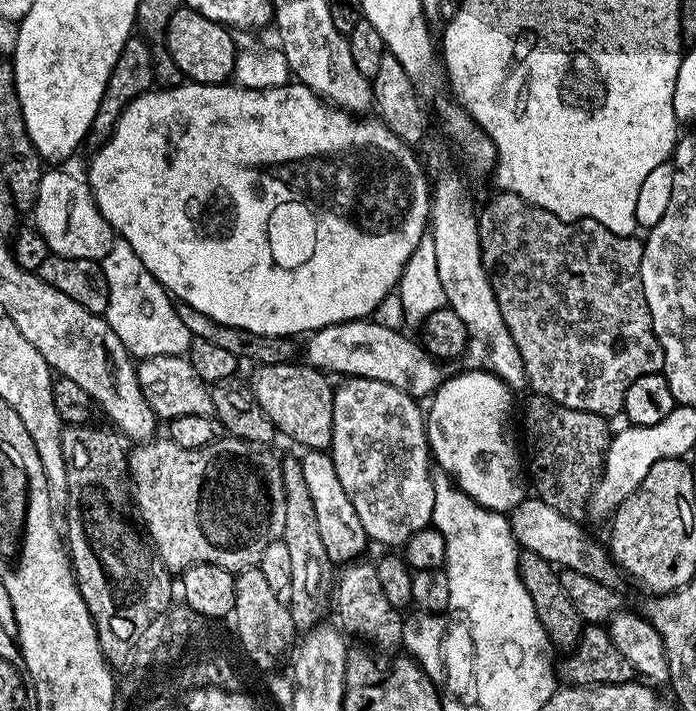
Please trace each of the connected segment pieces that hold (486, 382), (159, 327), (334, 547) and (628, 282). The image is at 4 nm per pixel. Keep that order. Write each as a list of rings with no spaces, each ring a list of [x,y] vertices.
[[[491,370],[484,372],[460,372],[457,376],[441,379],[439,388],[431,397],[432,409],[426,412],[428,447],[430,455],[443,471],[456,481],[457,488],[465,492],[476,504],[488,508],[491,512],[511,513],[520,503],[522,493],[516,481],[516,467],[522,464],[522,456],[516,453],[518,428],[512,425],[513,389],[506,381]]]
[[[117,239],[113,243],[112,248],[103,258],[102,267],[108,283],[108,305],[102,315],[114,330],[114,334],[118,334],[118,338],[126,346],[126,350],[136,358],[184,356],[192,347],[194,339],[192,331],[186,326],[178,308],[176,312],[175,306],[177,307],[177,305],[174,303],[173,297],[149,274],[142,258],[138,258],[138,254],[134,254],[134,250],[128,245],[127,240]]]
[[[308,450],[299,457],[302,474],[306,474],[306,486],[310,490],[310,499],[314,502],[314,514],[318,518],[318,534],[322,534],[322,546],[326,546],[326,554],[333,565],[344,566],[355,561],[370,544],[366,530],[362,526],[362,518],[354,510],[354,502],[342,490],[342,482],[338,482],[338,470],[334,470],[331,455],[324,450]]]
[[[503,190],[495,193],[497,196],[489,202],[488,208],[480,208],[478,223],[480,226],[480,246],[485,253],[493,252],[496,261],[490,264],[490,279],[496,301],[500,307],[502,318],[518,346],[518,354],[522,354],[524,374],[527,383],[532,384],[533,393],[541,397],[554,400],[558,404],[565,404],[568,408],[583,412],[597,412],[599,416],[612,418],[624,407],[624,392],[628,385],[633,384],[639,376],[651,376],[659,373],[664,366],[664,352],[656,331],[652,329],[652,311],[648,308],[648,301],[640,285],[640,267],[644,253],[644,240],[639,235],[619,236],[591,218],[577,218],[571,222],[539,208],[536,204],[529,204],[518,194]]]

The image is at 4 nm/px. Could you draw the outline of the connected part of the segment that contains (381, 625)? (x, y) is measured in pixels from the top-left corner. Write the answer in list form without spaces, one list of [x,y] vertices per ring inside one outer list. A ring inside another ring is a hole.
[[[352,562],[343,569],[344,572],[339,573],[338,579],[334,584],[334,612],[344,619],[343,627],[349,633],[353,632],[356,636],[361,636],[369,645],[377,644],[385,654],[391,653],[391,648],[400,648],[404,643],[404,621],[405,617],[402,615],[401,609],[390,606],[390,601],[386,599],[386,593],[382,591],[382,582],[378,582],[378,570],[375,563],[360,564],[364,562]]]

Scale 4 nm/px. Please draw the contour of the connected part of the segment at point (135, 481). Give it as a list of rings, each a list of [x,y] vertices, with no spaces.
[[[152,438],[147,442],[140,442],[127,453],[128,455],[128,473],[130,477],[130,500],[134,505],[134,512],[140,515],[140,520],[144,523],[143,531],[158,557],[159,563],[163,564],[172,574],[183,574],[194,564],[213,564],[219,568],[224,568],[233,574],[245,572],[247,568],[254,568],[259,565],[266,546],[270,542],[281,539],[286,526],[286,490],[282,484],[282,463],[281,457],[275,456],[272,450],[261,450],[255,444],[247,444],[245,440],[235,438],[221,438],[212,444],[207,444],[204,448],[183,448],[174,443],[174,441],[161,438]]]

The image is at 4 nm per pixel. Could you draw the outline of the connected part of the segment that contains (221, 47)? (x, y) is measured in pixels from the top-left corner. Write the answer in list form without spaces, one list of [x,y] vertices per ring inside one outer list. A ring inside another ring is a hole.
[[[181,6],[168,23],[166,44],[173,62],[189,81],[198,84],[223,84],[232,75],[238,51],[238,45],[232,41],[232,36],[233,33],[223,24],[210,18],[202,18],[202,14]]]

